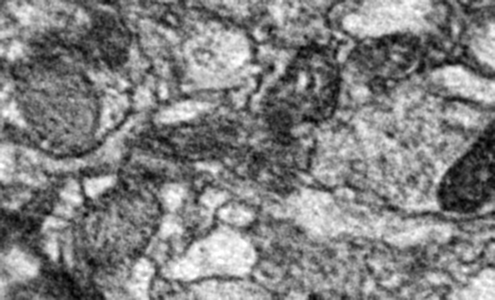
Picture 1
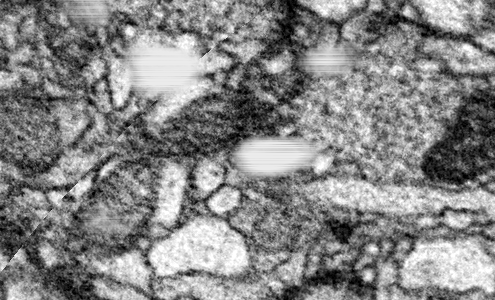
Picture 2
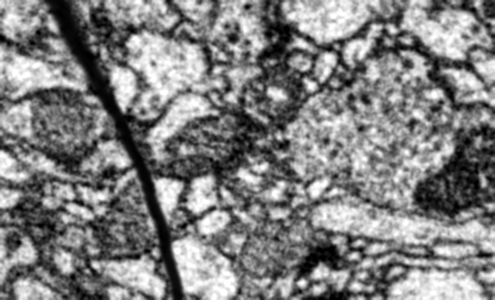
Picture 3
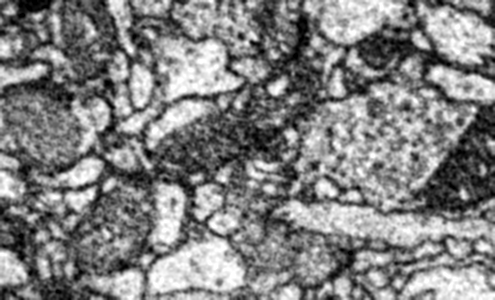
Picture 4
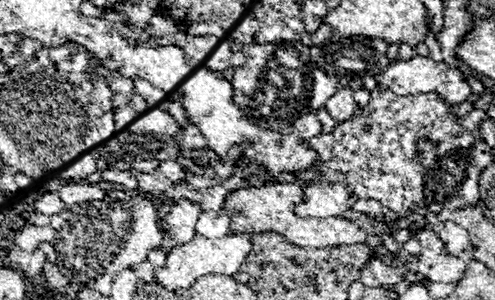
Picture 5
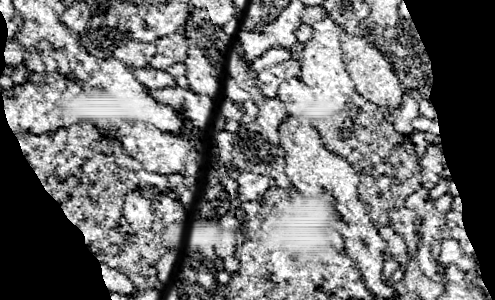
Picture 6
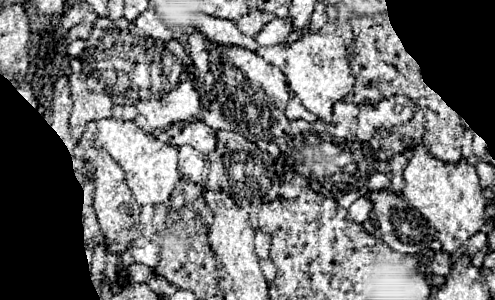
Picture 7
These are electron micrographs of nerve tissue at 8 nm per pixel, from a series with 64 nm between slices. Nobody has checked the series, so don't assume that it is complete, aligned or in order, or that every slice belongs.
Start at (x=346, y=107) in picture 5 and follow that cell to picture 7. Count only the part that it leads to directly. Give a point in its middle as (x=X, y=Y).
(x=359, y=211)

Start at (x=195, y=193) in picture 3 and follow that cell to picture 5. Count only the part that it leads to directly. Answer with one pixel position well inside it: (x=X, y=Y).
(x=183, y=220)

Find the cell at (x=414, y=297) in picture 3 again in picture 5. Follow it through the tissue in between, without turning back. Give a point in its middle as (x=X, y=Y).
(x=491, y=292)

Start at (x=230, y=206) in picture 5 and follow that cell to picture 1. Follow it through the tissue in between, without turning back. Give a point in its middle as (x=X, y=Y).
(x=314, y=212)

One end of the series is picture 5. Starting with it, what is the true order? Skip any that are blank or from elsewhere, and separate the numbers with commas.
5, 6, 1, 7, 4, 2, 3

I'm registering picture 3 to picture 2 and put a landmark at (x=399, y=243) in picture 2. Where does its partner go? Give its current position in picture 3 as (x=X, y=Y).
(x=391, y=271)

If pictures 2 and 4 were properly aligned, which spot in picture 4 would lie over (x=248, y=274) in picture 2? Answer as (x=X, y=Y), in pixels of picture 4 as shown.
(x=246, y=294)

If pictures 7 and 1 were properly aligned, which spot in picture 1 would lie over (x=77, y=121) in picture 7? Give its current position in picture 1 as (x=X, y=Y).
(x=146, y=294)

